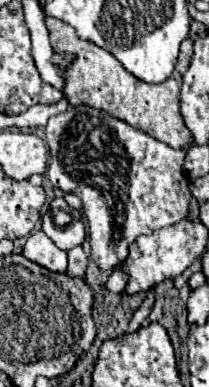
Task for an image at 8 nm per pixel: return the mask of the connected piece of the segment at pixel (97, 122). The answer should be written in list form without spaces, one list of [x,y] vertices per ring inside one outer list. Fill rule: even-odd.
[[[70,106],[66,112],[52,116],[46,124],[46,142],[50,148],[48,178],[62,192],[72,192],[82,200],[82,214],[88,220],[92,260],[104,272],[118,268],[126,256],[128,246],[142,234],[150,234],[162,226],[182,222],[190,208],[188,178],[182,172],[188,148],[174,150],[168,144],[152,138],[150,134],[118,120],[102,110],[90,106]]]

